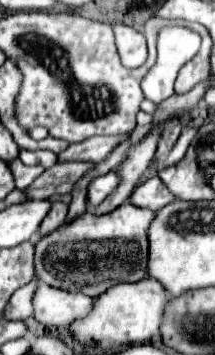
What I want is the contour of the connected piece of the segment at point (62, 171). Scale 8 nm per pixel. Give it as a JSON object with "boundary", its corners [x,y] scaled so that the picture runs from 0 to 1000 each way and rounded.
{"boundary":[[[367,456],[256,462],[219,473],[116,541],[135,558],[247,558],[274,546],[321,546],[330,524],[349,524],[367,490],[386,490],[405,468],[433,462],[367,462]]]}

